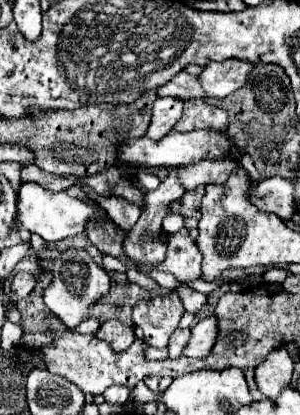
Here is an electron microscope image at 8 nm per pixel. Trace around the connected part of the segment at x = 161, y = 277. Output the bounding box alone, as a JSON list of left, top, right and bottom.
[148,269,179,291]

